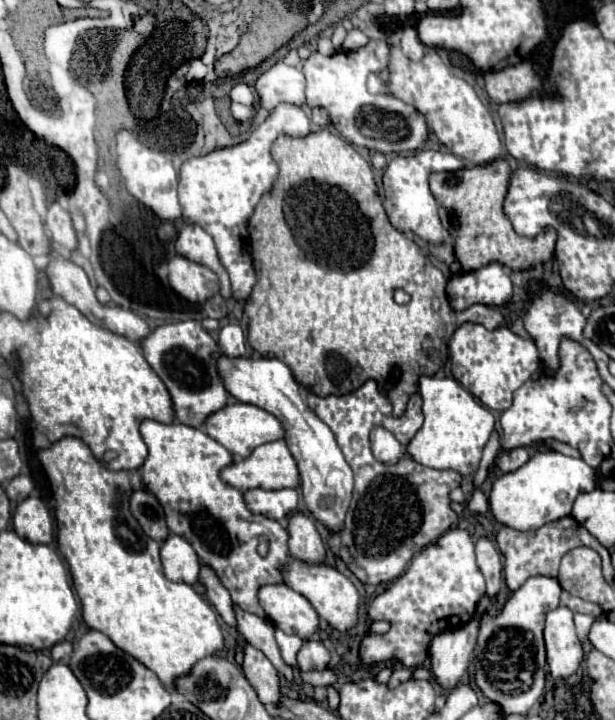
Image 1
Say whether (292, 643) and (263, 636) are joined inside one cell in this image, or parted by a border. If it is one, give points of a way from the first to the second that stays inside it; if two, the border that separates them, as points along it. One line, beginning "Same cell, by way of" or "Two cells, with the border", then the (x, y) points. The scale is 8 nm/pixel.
Two cells, with the border (274, 627), (275, 640), (277, 641), (277, 646), (279, 647), (282, 659), (289, 666), (295, 667)

